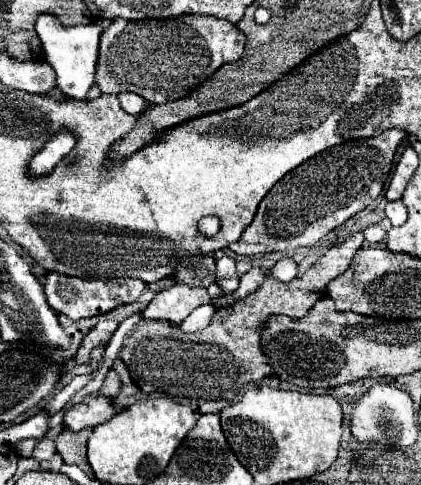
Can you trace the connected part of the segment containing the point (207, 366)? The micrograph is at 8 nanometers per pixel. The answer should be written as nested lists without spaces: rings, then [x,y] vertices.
[[[354,233],[348,239],[336,243],[302,277],[296,277],[290,283],[282,283],[274,279],[272,275],[266,275],[264,283],[254,293],[248,293],[244,299],[238,299],[236,303],[228,307],[216,309],[210,325],[202,333],[200,331],[184,333],[178,329],[178,325],[164,323],[164,321],[148,321],[132,333],[128,343],[122,345],[118,357],[124,361],[134,383],[146,395],[164,393],[170,397],[186,397],[186,399],[226,399],[228,401],[228,395],[238,395],[246,383],[262,381],[264,377],[272,373],[272,367],[266,363],[266,357],[260,347],[260,337],[262,337],[262,329],[266,321],[272,315],[286,315],[292,319],[302,319],[314,307],[314,303],[326,295],[326,285],[350,267],[352,257],[360,249],[362,241],[364,241],[364,235]]]

